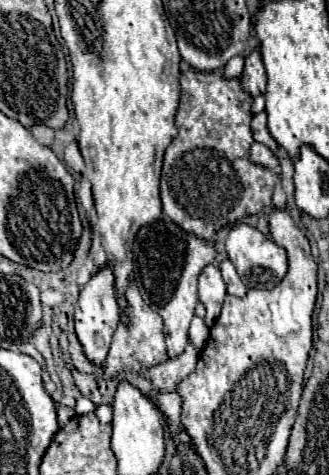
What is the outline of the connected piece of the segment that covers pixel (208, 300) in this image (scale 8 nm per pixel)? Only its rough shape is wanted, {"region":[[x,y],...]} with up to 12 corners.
{"region":[[210,264],[198,278],[198,298],[212,326],[226,298],[218,266]]}

